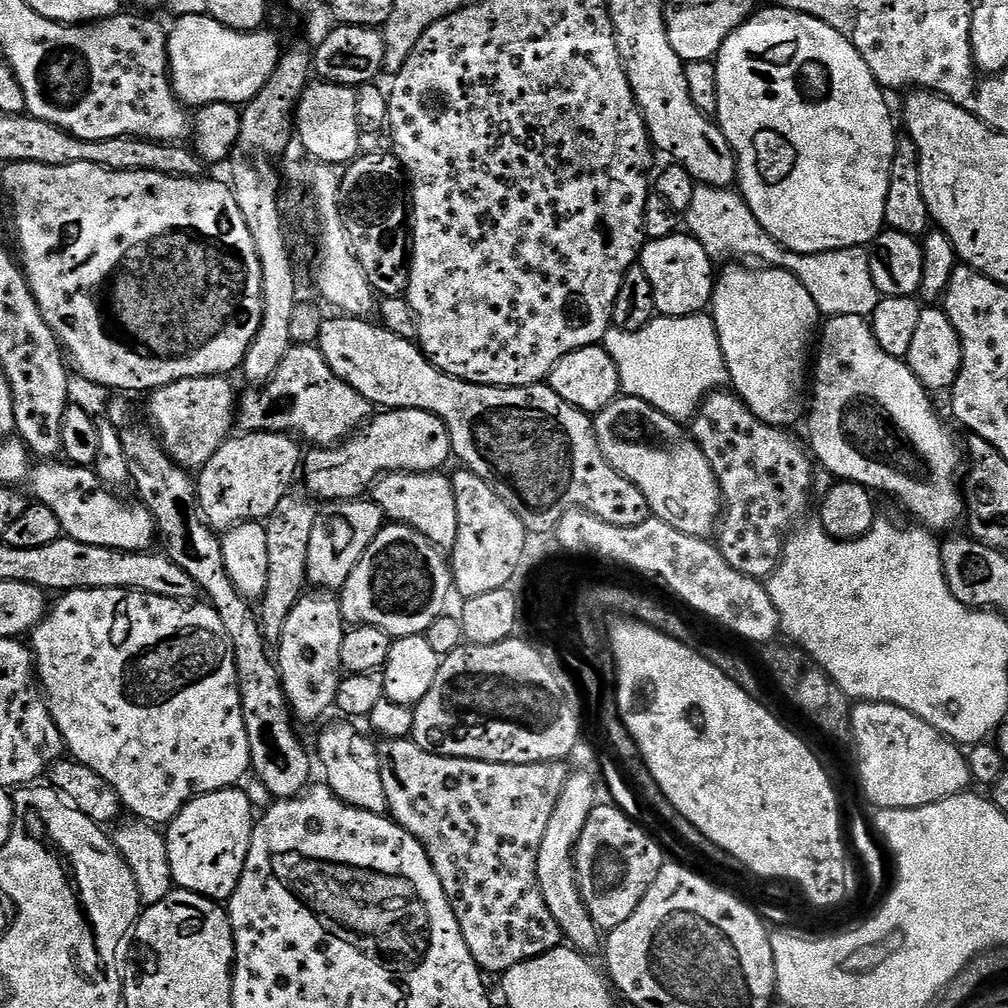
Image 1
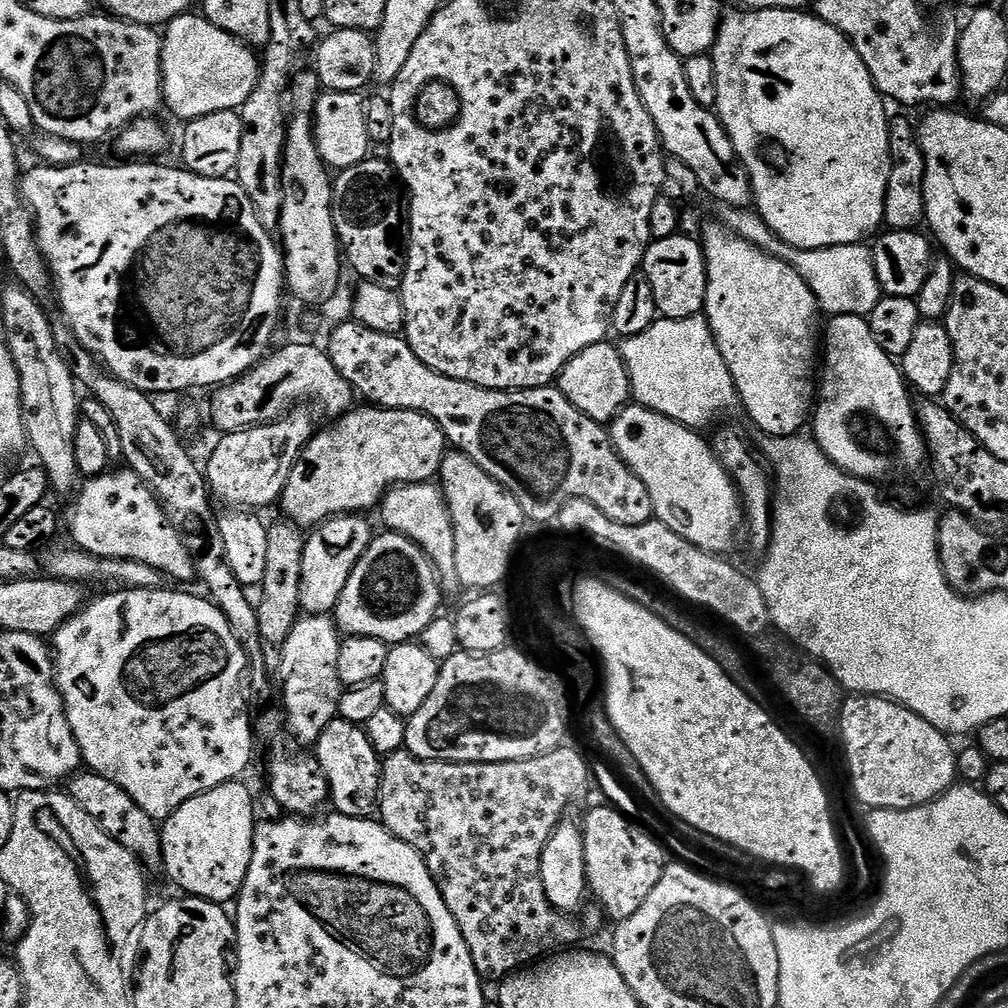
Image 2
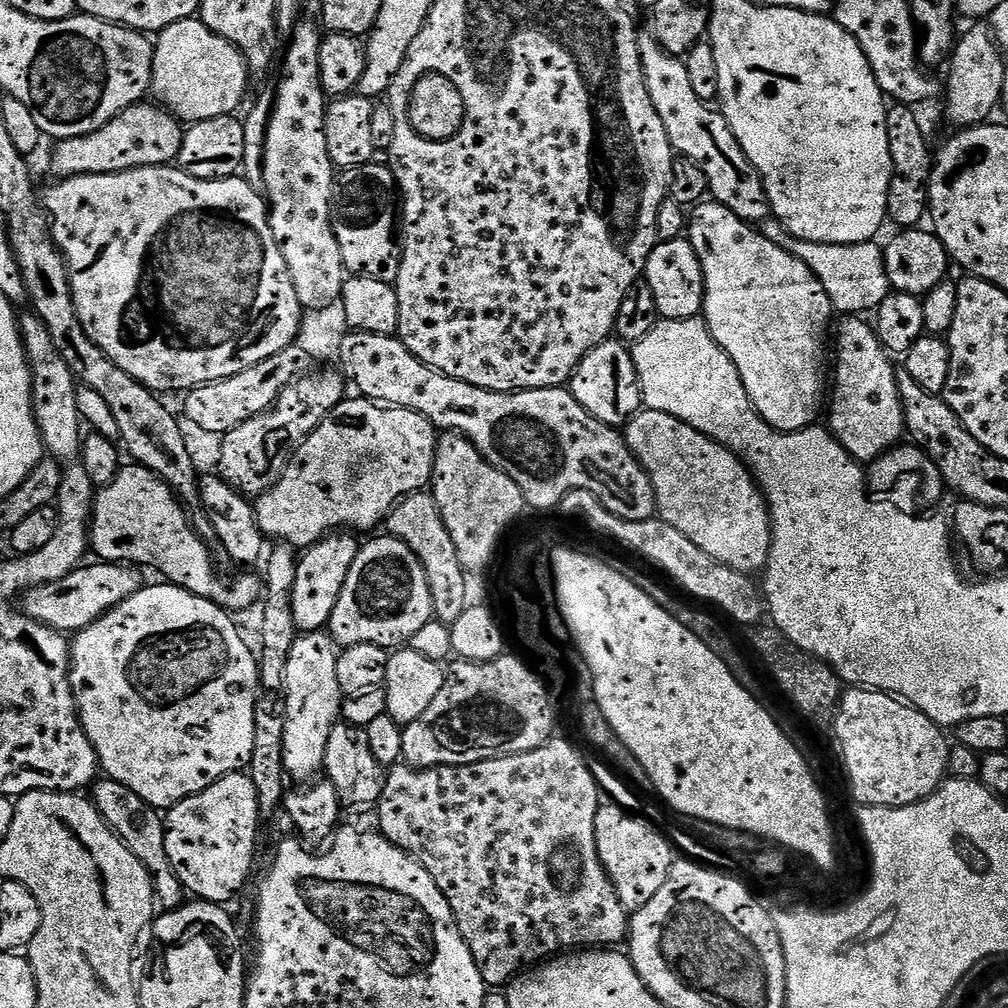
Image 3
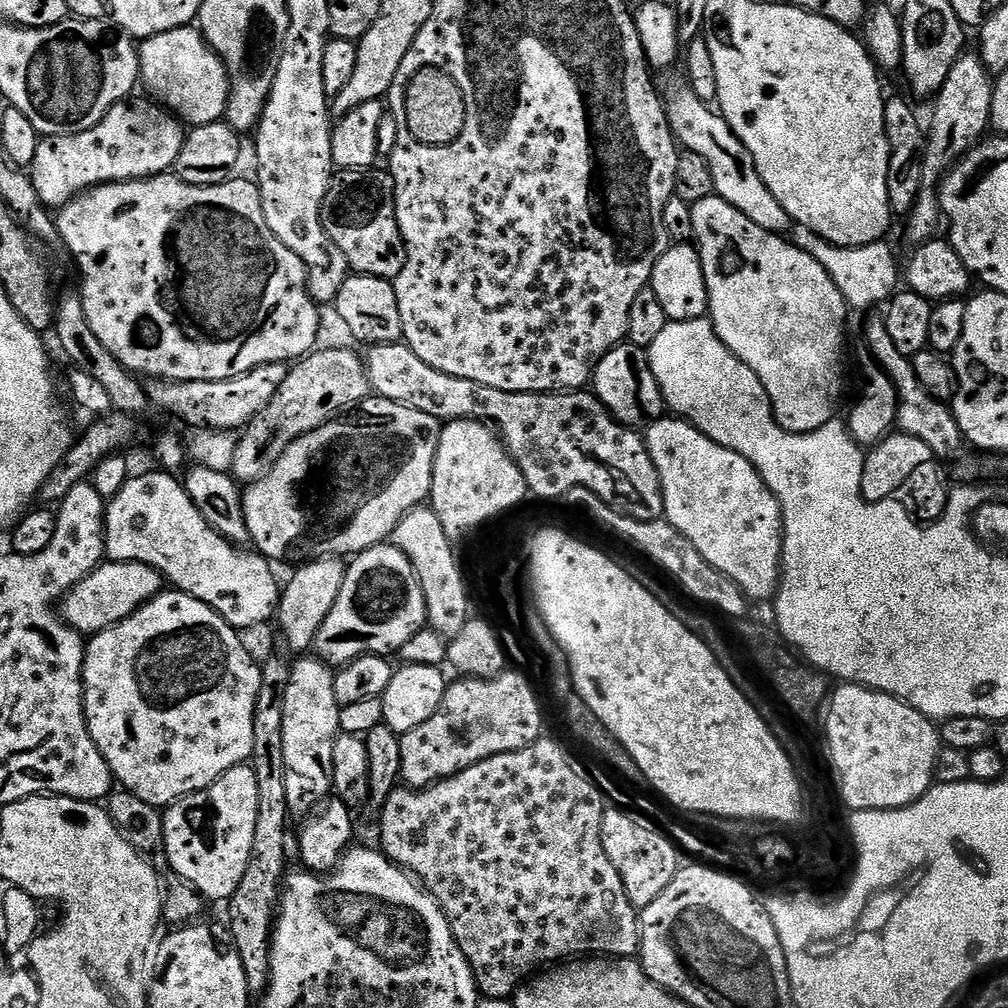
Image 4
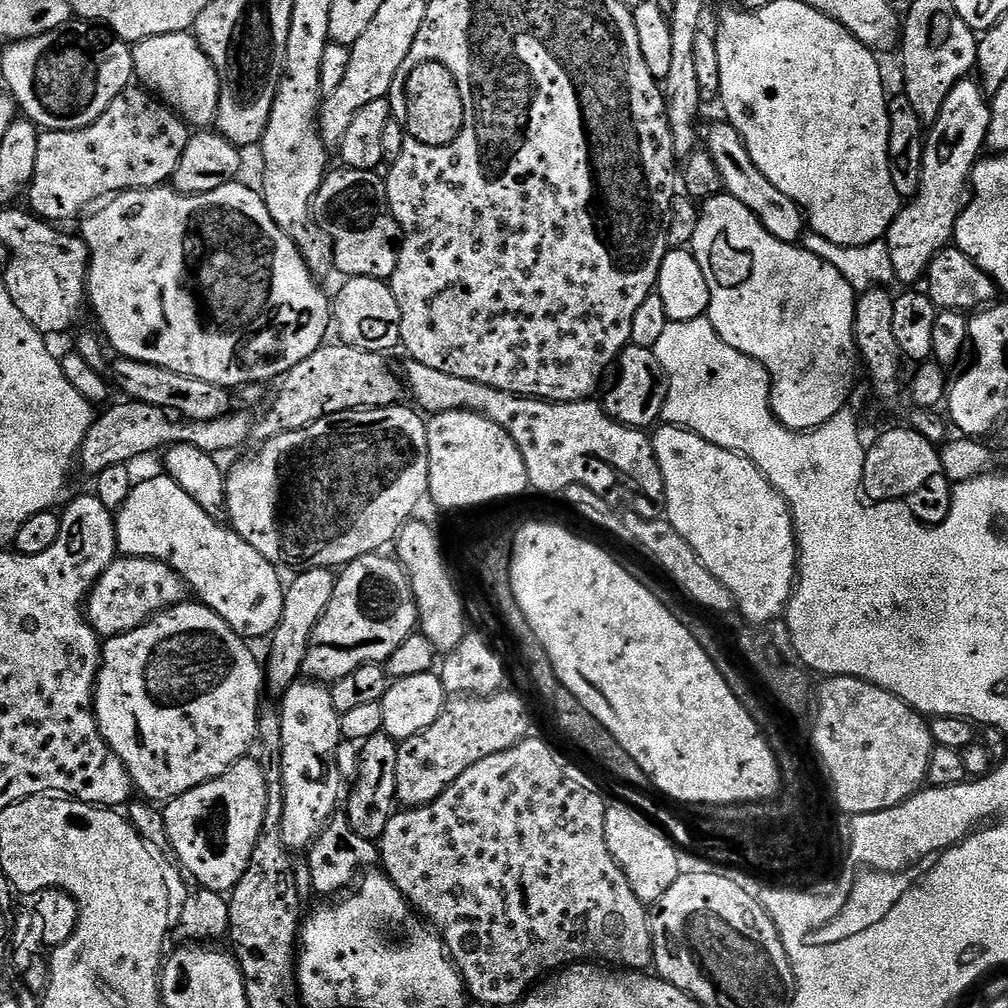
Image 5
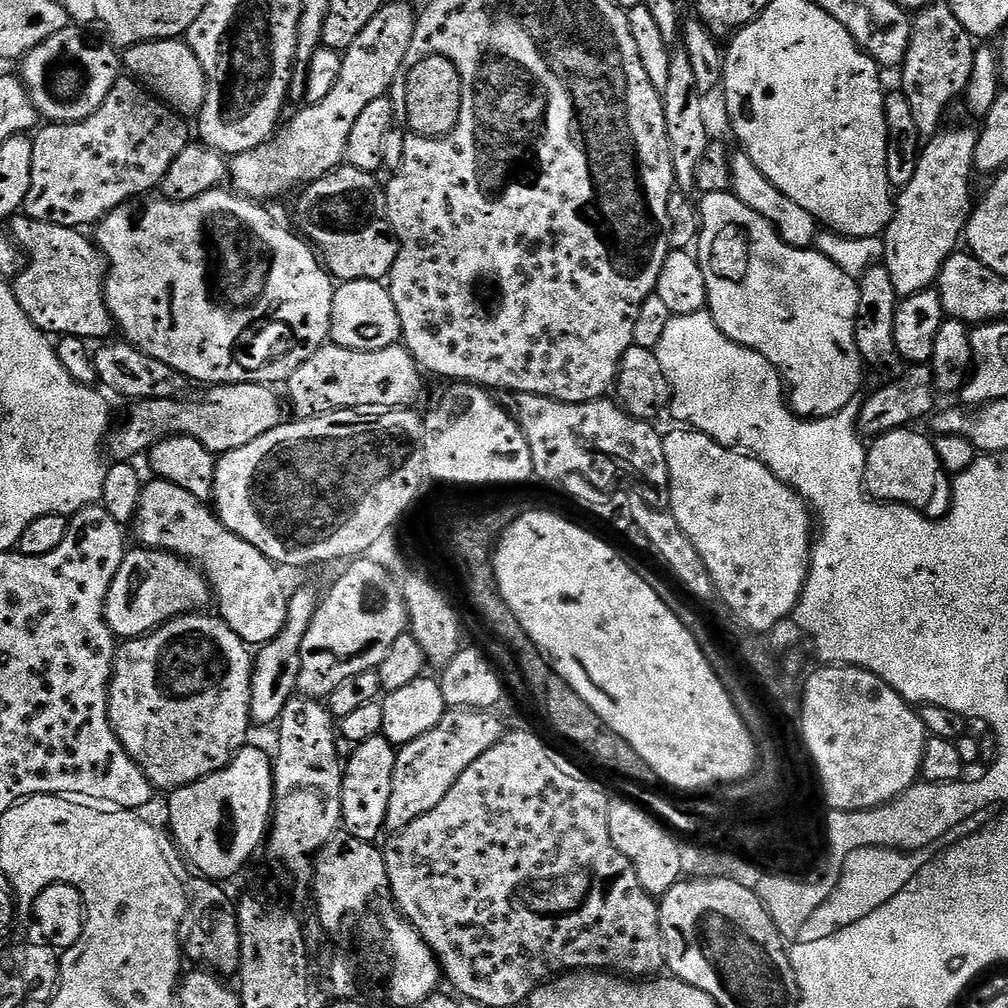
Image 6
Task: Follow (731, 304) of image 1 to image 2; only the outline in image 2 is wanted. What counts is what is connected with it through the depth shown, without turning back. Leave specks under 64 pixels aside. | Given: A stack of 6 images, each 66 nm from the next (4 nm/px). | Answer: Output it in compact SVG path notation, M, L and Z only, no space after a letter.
M717 224L706 225L702 235L708 271L703 315L712 328L718 350L734 378L740 404L748 411L749 418L765 436L795 436L807 420L809 423L818 396L818 337L822 332L820 304L794 266L746 242L731 228Z

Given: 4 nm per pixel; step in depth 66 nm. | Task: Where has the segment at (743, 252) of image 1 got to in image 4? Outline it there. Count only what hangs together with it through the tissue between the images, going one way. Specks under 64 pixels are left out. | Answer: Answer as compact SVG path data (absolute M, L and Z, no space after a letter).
M799 226L793 227L790 239L794 246L798 246L798 250L806 250L806 254L810 254L810 258L817 260L826 270L826 274L834 278L834 286L842 290L842 298L847 302L849 309L872 308L880 303L883 305L891 300L897 291L898 264L896 268L896 256L888 242L867 244L861 248L840 248L814 234L809 228Z

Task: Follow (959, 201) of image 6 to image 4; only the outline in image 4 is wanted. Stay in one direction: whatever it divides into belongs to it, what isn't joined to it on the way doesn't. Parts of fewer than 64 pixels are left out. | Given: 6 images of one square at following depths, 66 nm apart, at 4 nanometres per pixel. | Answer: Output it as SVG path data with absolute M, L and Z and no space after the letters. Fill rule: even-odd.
M965 54L954 62L954 70L950 70L950 78L942 86L942 90L934 97L936 109L932 112L932 125L926 128L928 145L924 151L924 186L916 205L906 217L908 236L913 245L923 244L937 235L936 227L942 224L942 211L937 185L947 176L965 154L974 145L985 139L992 123L992 89L993 73L980 60L979 55ZM933 187L933 188L932 188Z

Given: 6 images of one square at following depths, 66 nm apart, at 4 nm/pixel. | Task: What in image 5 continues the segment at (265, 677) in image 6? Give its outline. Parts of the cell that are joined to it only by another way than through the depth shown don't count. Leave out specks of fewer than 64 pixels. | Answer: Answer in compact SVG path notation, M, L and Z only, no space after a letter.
M309 568L301 571L287 585L282 606L280 625L270 637L272 649L266 660L266 692L275 698L282 698L290 690L292 684L301 679L306 662L306 650L310 646L310 638L326 610L330 606L330 598L334 594L336 576L326 568Z

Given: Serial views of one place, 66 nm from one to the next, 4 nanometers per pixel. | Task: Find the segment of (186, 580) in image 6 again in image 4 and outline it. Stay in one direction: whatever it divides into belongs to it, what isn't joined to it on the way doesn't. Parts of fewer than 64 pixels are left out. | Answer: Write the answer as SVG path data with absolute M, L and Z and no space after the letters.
M104 562L81 584L73 586L63 597L58 611L64 623L85 637L91 638L102 630L113 628L130 614L134 614L147 600L153 600L160 595L161 591L162 577L150 566L135 562L131 564Z

